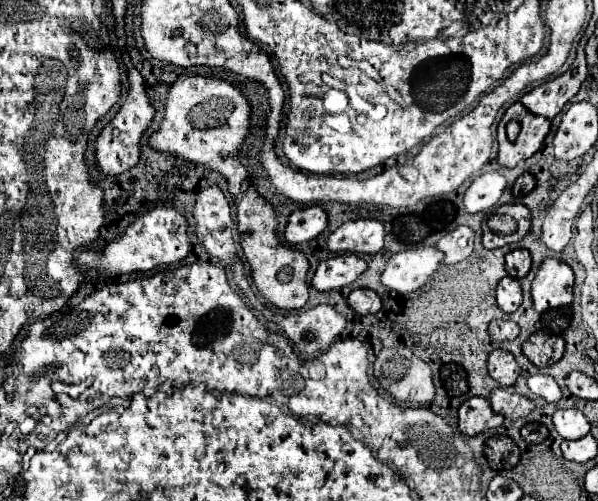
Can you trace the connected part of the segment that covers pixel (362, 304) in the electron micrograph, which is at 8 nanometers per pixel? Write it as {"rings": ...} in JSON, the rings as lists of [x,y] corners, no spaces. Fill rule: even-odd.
{"rings":[[[354,289],[348,295],[348,305],[360,315],[368,315],[368,313],[378,313],[382,307],[382,301],[378,293],[372,289]]]}

